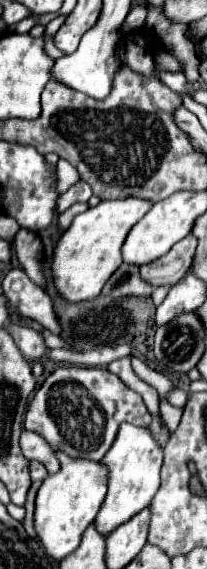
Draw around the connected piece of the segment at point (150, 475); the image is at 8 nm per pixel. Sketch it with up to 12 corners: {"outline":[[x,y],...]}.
{"outline":[[124,422],[100,460],[108,494],[102,536],[150,506],[162,448],[148,428]]}

